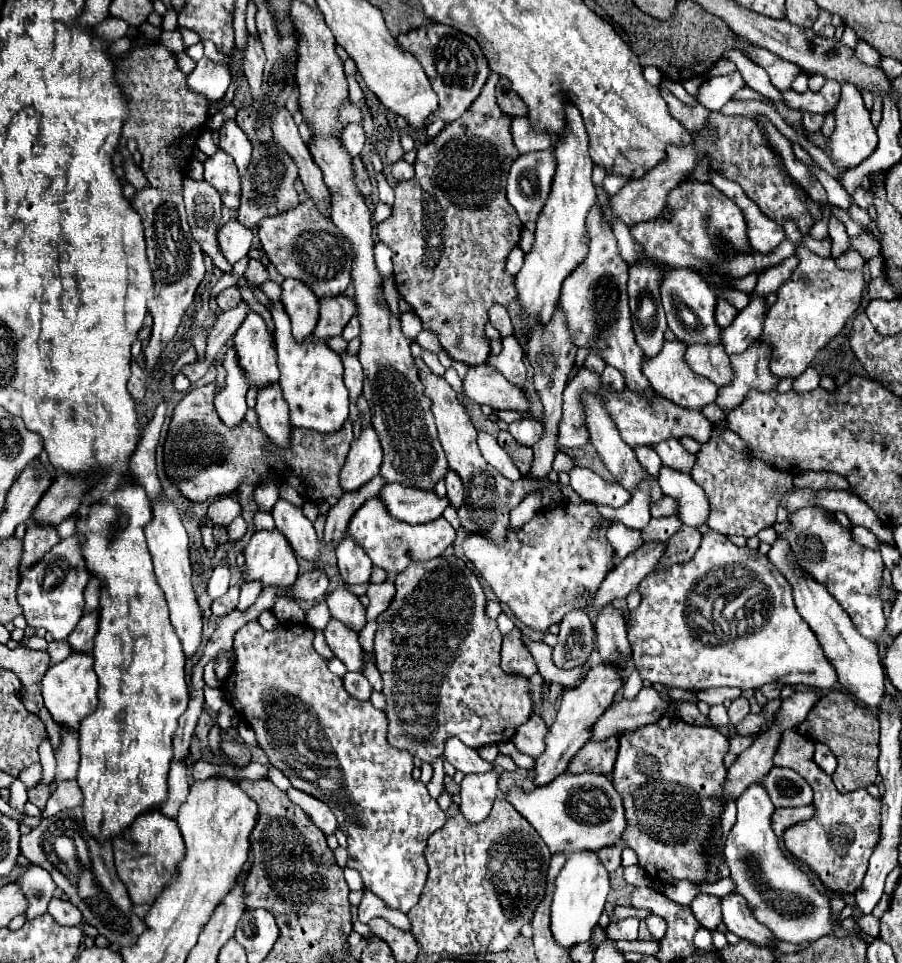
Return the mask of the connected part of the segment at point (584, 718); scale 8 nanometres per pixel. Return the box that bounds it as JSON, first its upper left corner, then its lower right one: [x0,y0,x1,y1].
[533,664,623,786]

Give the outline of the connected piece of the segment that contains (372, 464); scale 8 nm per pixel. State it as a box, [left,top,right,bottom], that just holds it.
[339,426,383,494]

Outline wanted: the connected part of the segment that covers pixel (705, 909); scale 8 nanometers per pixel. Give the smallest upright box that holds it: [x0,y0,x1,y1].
[689,894,721,930]

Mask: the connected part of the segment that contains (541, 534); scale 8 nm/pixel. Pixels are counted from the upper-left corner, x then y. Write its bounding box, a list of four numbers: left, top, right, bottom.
[463,500,615,632]

